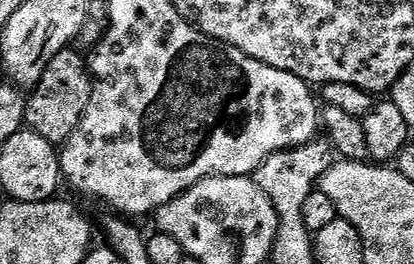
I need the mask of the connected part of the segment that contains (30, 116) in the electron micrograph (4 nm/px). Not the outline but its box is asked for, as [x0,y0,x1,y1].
[25,49,92,145]

